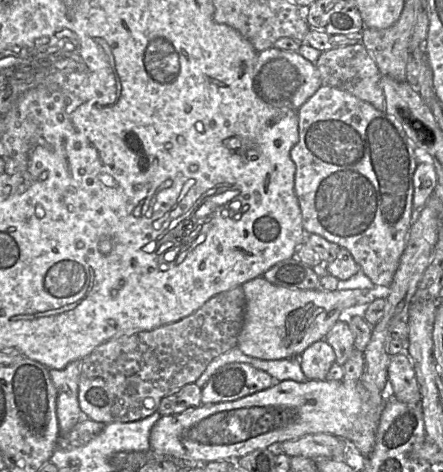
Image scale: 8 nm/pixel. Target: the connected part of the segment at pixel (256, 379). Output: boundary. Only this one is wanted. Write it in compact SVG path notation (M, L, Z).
M228 363L217 369L201 388L201 403L209 405L235 401L265 390L275 382L279 381L249 364Z

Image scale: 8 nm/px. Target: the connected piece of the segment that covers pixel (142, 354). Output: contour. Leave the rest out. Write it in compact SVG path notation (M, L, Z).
M236 286L213 296L181 321L123 335L96 347L81 363L78 402L83 418L106 425L151 416L164 397L195 383L214 358L237 346L245 302L242 287Z

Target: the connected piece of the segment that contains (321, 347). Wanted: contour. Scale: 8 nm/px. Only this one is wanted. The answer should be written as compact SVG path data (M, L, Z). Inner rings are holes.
M325 339L311 344L299 356L301 369L307 380L325 380L335 361L334 350Z

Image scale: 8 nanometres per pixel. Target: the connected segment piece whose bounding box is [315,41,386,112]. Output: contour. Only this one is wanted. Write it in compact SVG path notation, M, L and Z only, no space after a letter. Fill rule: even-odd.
M361 41L321 52L315 66L319 71L323 85L347 91L360 100L370 103L376 109L382 112L386 111L385 96L380 85L382 74L374 58Z

